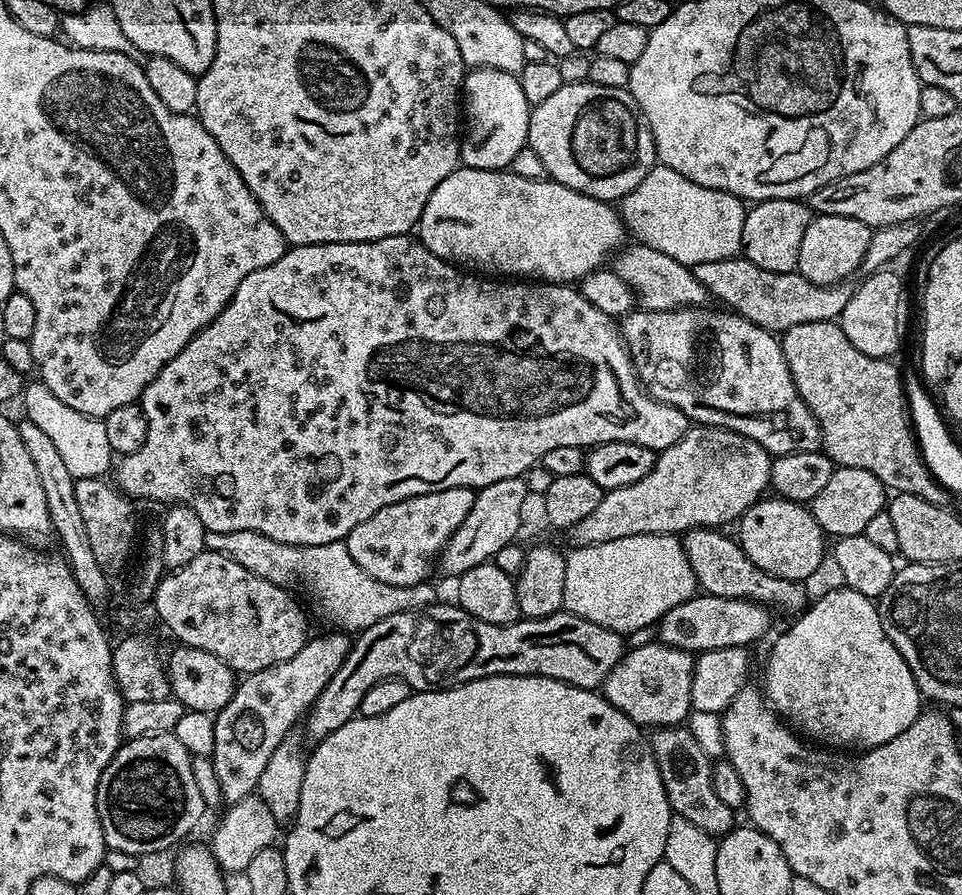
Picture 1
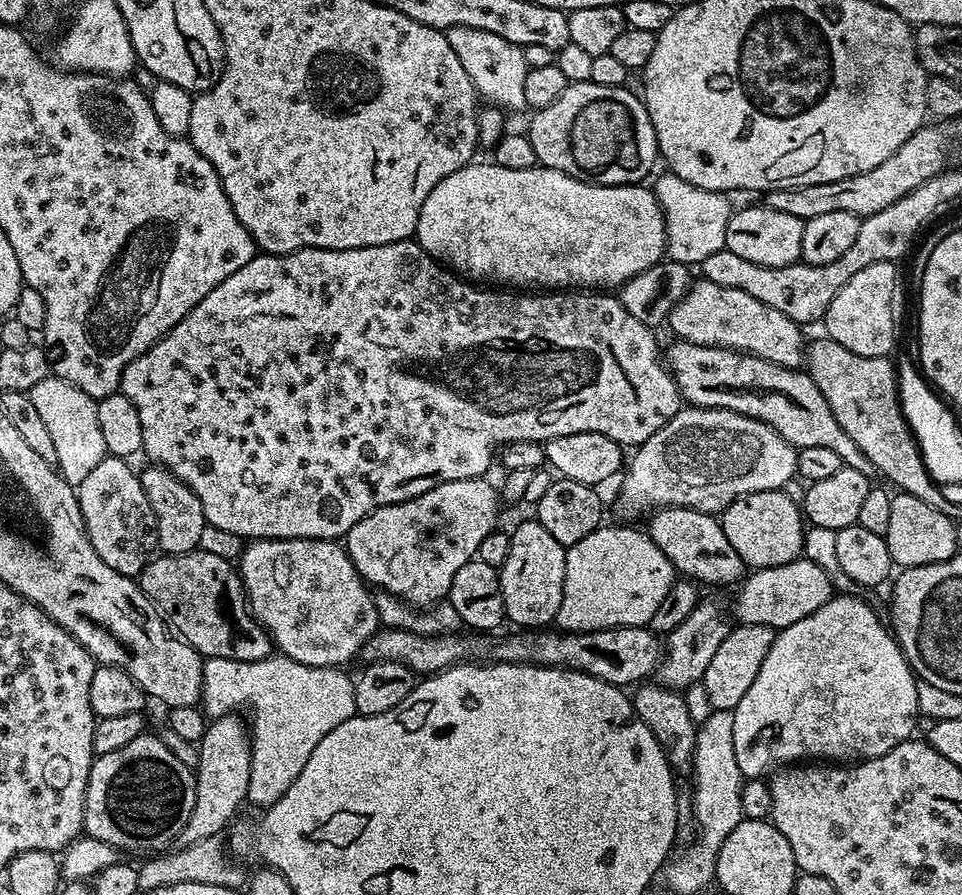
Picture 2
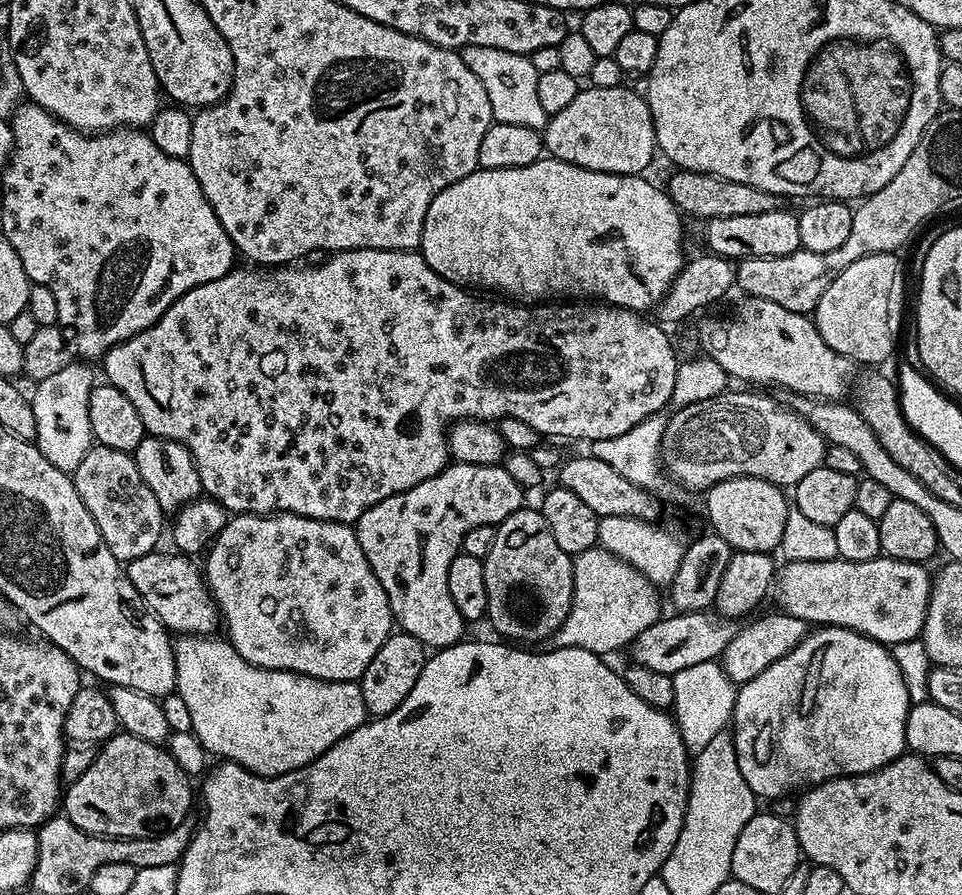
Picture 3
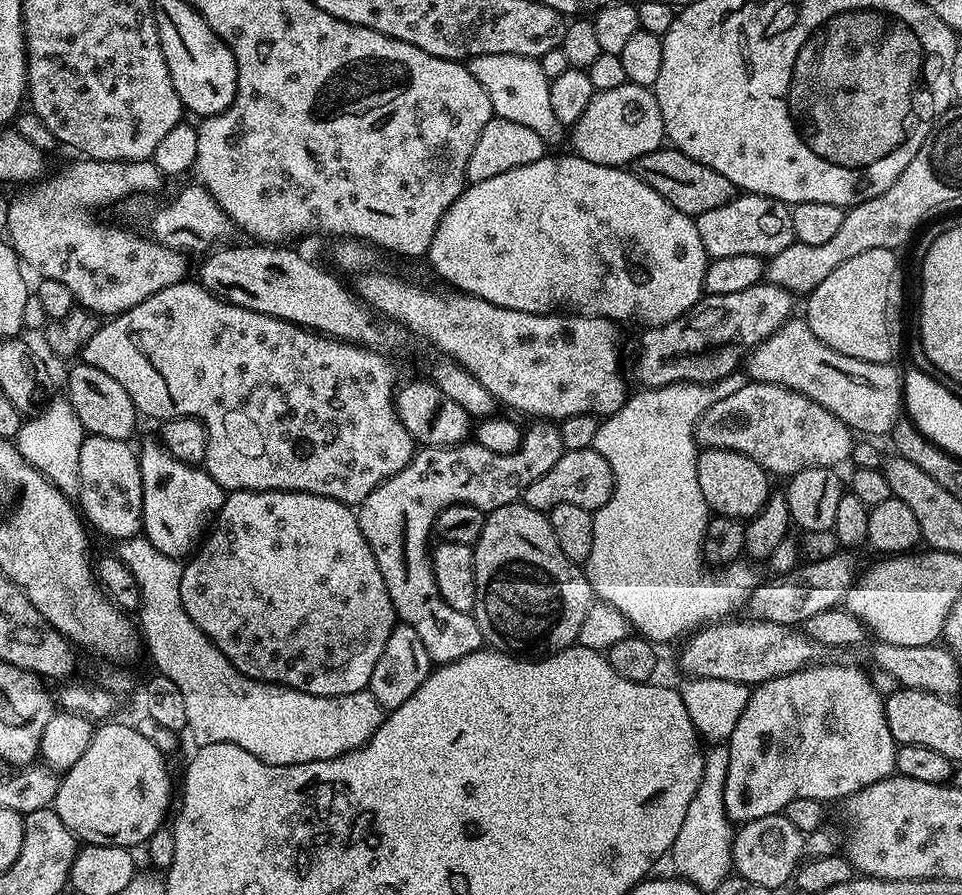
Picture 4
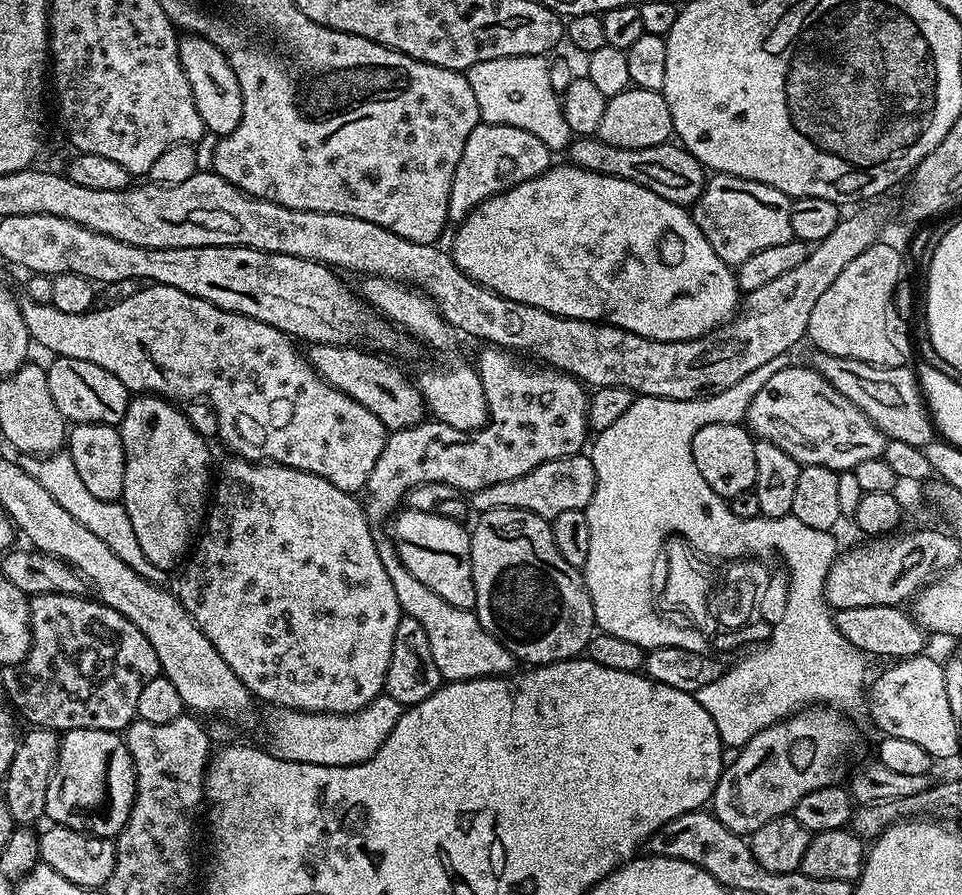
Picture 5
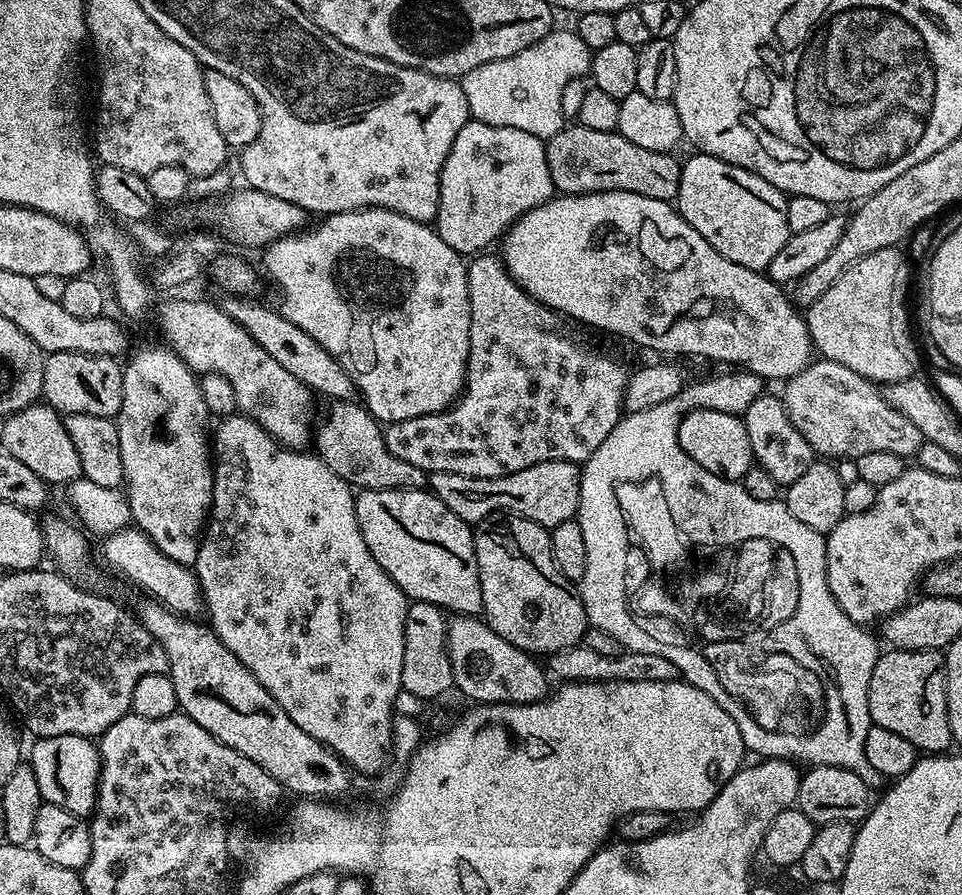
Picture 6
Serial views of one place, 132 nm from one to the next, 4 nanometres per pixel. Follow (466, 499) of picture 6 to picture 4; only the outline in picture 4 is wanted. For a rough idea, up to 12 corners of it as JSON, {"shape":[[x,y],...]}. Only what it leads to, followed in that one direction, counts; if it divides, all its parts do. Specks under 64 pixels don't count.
{"shape":[[565,450],[526,486],[545,514],[559,504],[595,513],[615,485],[606,458]]}

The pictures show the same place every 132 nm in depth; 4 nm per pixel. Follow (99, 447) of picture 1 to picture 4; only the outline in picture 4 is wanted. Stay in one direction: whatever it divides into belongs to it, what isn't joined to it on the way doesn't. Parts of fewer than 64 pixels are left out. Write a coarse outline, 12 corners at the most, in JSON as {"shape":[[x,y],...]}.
{"shape":[[68,399],[21,423],[22,458],[65,496],[80,495],[85,435]]}

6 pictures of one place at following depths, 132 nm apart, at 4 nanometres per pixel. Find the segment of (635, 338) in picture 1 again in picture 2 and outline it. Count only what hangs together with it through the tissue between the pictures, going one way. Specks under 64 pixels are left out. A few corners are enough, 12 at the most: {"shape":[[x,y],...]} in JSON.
{"shape":[[676,340],[666,363],[691,407],[766,422],[877,475],[807,371]]}

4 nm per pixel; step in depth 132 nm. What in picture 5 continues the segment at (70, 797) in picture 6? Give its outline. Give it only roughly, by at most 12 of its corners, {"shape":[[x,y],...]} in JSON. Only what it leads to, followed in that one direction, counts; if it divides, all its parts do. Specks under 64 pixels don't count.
{"shape":[[121,733],[60,736],[44,811],[114,838],[135,797]]}

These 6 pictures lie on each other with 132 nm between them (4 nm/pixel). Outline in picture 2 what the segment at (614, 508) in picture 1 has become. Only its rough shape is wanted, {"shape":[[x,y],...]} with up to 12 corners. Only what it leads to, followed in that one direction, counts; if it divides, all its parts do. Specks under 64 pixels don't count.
{"shape":[[681,407],[631,453],[616,512],[719,514],[783,489],[798,452],[766,422]]}

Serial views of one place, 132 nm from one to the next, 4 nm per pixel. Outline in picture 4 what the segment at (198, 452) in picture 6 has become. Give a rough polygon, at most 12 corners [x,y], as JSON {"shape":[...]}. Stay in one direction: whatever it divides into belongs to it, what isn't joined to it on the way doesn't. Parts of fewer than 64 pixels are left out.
{"shape":[[139,445],[143,535],[187,557],[224,504],[203,467]]}

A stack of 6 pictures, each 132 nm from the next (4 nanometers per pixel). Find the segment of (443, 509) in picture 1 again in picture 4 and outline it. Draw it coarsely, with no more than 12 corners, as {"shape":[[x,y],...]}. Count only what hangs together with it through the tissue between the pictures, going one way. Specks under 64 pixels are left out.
{"shape":[[421,447],[358,505],[390,602],[433,665],[485,647],[442,598],[430,543],[451,504],[517,503],[566,450]]}

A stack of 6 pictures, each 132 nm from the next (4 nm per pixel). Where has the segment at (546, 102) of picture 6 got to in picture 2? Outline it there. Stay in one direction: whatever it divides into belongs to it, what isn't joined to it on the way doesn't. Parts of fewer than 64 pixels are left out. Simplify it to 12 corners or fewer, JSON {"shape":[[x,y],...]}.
{"shape":[[466,26],[446,35],[489,105],[528,108],[520,45]]}

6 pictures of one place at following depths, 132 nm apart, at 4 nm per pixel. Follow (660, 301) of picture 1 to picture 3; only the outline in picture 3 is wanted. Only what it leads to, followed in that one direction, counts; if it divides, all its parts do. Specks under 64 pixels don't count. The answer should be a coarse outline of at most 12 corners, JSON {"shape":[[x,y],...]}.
{"shape":[[750,296],[703,355],[748,386],[840,402],[857,365],[815,319]]}

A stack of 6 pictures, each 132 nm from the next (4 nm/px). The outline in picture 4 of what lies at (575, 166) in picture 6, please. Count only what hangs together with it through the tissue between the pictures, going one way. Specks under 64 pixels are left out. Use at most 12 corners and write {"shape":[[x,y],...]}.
{"shape":[[671,146],[634,171],[693,218],[734,199],[730,178]]}

